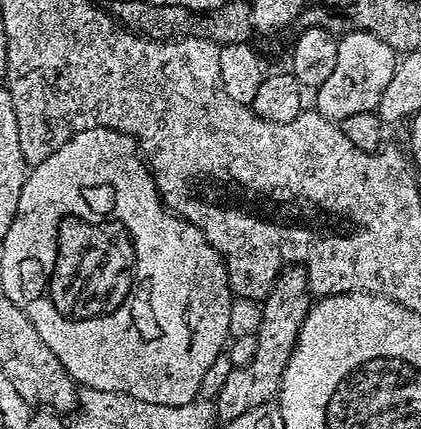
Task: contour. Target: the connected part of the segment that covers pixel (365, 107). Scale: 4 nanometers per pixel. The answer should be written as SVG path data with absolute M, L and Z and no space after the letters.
M348 32L339 40L337 67L333 74L314 93L314 111L320 112L326 120L341 122L349 114L375 112L386 87L393 78L397 65L397 54L381 38L368 32Z

